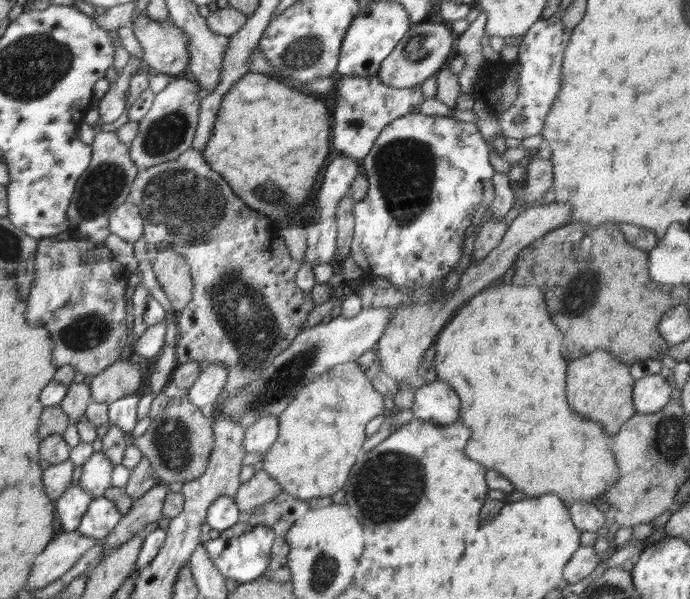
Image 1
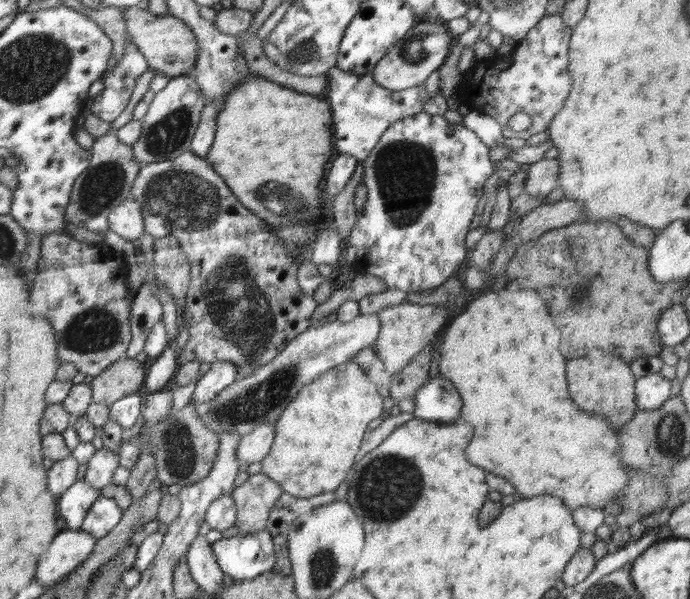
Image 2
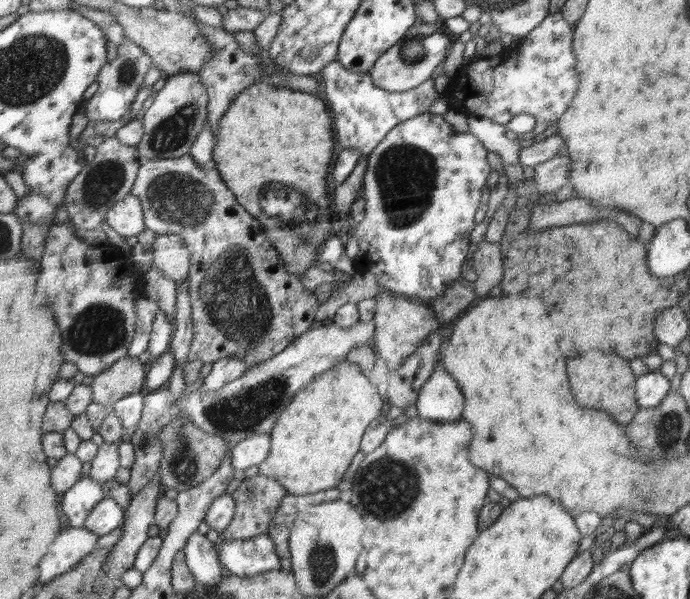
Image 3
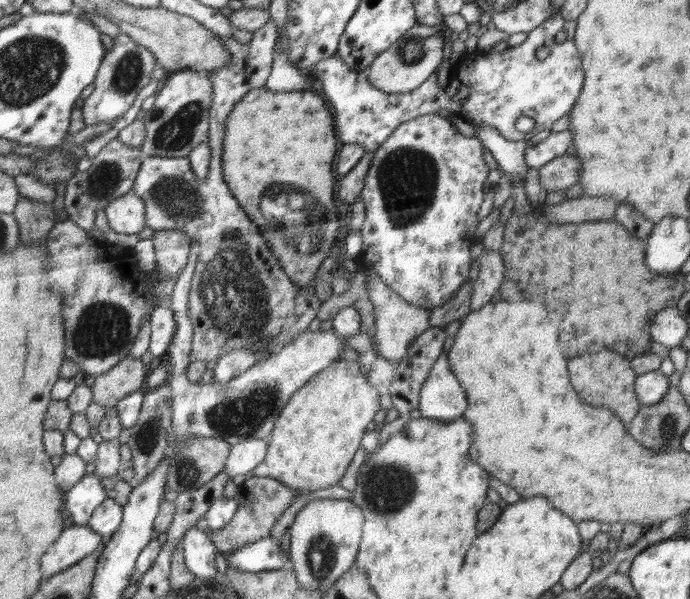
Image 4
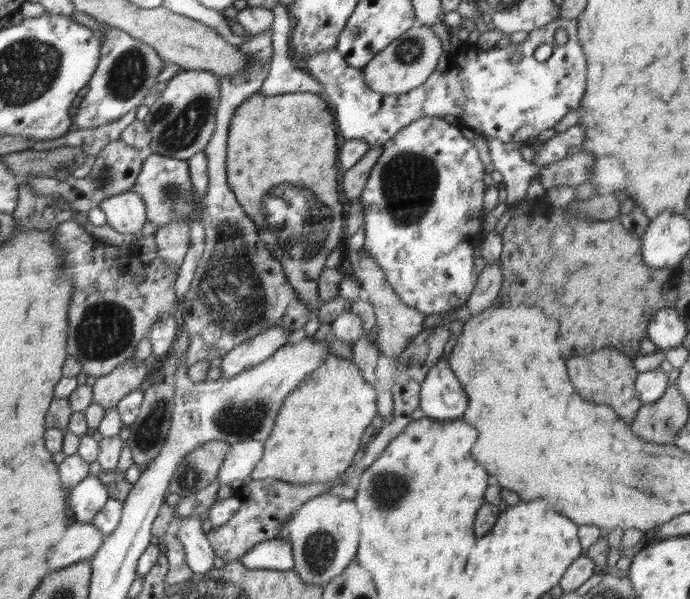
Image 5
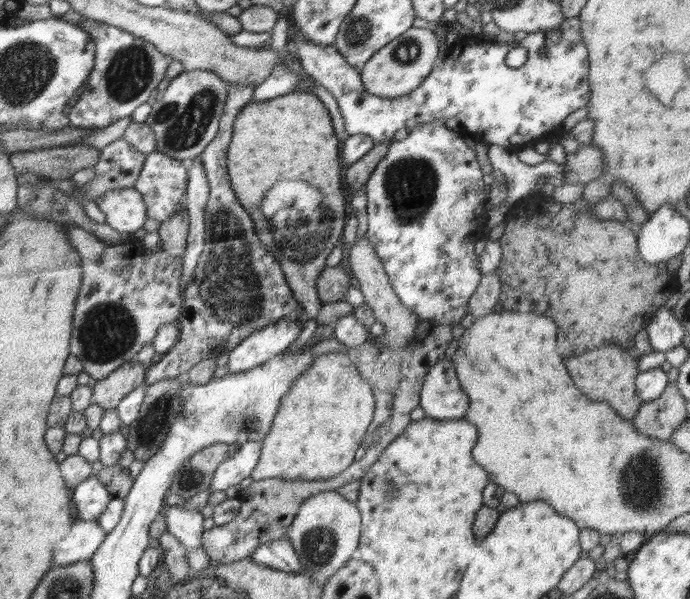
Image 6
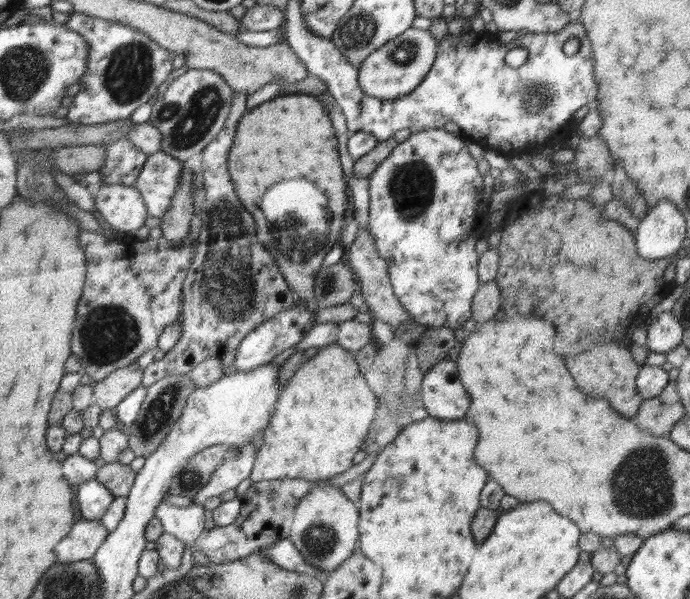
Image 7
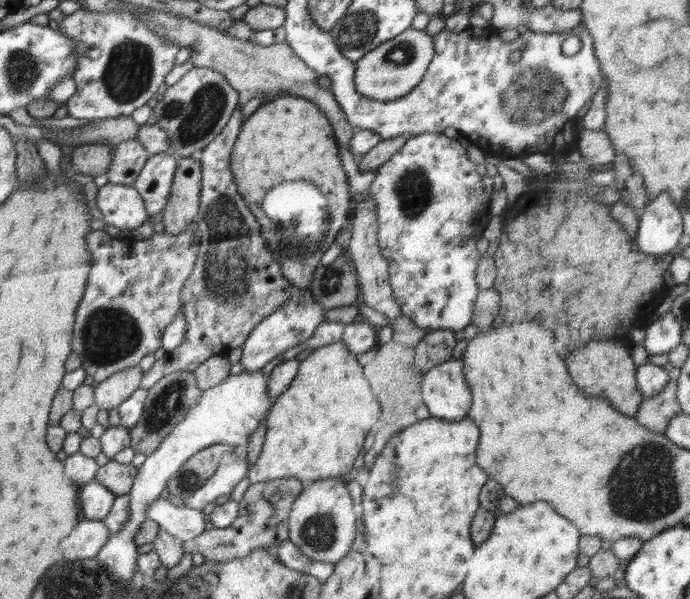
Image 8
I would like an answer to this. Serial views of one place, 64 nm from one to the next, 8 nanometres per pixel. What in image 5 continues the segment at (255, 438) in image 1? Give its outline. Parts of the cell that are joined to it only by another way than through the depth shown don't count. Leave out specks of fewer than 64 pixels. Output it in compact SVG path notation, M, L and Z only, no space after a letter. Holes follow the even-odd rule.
M248 439L237 442L231 445L215 478L220 481L220 486L230 485L238 479L244 480L260 462L263 454L264 443L262 441Z

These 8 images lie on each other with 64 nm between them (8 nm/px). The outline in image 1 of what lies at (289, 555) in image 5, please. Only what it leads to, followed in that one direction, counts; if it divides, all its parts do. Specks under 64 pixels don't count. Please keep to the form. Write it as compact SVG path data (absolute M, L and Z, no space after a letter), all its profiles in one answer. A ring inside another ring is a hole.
M254 525L250 532L231 539L223 539L220 535L213 534L204 541L204 550L211 564L218 568L226 579L232 578L236 582L246 583L263 576L270 563L274 542L275 534L270 527Z

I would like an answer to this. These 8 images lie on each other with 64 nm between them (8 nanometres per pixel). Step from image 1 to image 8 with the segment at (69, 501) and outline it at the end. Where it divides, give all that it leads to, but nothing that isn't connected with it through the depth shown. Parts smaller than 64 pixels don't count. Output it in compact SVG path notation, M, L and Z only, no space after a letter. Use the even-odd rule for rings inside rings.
M92 479L79 488L79 504L82 518L90 520L104 520L112 508L117 497L108 488Z

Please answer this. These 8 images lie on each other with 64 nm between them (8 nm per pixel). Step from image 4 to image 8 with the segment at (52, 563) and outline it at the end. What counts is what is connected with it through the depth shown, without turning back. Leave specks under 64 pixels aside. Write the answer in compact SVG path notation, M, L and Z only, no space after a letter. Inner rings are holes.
M81 518L70 536L60 542L60 548L66 560L95 558L110 535L103 521Z

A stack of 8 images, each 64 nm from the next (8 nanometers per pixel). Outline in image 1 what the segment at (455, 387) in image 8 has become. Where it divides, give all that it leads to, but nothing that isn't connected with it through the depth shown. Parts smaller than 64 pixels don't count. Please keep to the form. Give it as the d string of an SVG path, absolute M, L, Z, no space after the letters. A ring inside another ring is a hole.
M436 380L418 388L414 393L411 412L415 419L434 424L452 425L459 423L460 400L448 382Z

